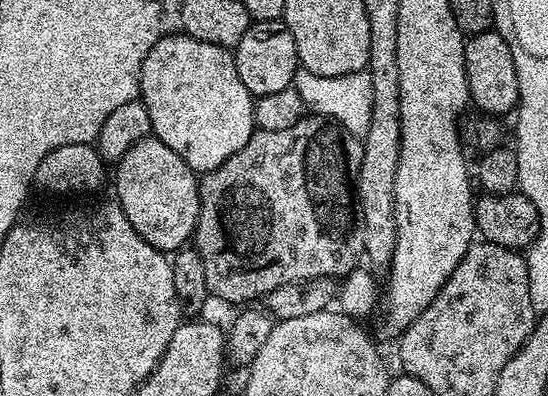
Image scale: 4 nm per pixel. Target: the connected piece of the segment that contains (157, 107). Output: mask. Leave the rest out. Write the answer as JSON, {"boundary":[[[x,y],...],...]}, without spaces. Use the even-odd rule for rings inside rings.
{"boundary":[[[183,33],[175,34],[165,34],[150,49],[150,53],[146,53],[140,70],[138,99],[146,105],[146,113],[150,113],[152,135],[170,145],[170,149],[174,149],[174,153],[186,161],[190,170],[207,173],[218,169],[218,165],[234,157],[234,153],[238,153],[238,149],[250,141],[256,127],[256,118],[252,112],[254,97],[246,85],[242,85],[235,54],[229,48],[210,45]]]}

